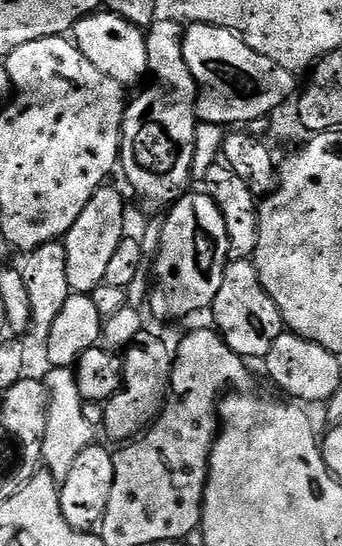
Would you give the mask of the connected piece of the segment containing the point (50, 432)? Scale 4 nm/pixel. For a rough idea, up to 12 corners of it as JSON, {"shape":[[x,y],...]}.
{"shape":[[49,368],[42,461],[64,481],[97,440],[72,369]]}

